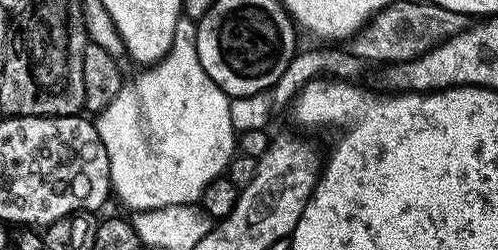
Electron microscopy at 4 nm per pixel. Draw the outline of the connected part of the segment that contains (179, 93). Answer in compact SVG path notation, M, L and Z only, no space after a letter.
M179 18L176 32L172 32L172 44L165 56L143 69L146 71L135 80L131 90L130 87L123 88L116 96L118 102L112 100L114 106L108 104L108 108L97 111L96 116L102 122L96 117L93 119L96 132L106 130L106 126L122 126L122 134L118 134L118 138L122 138L122 146L106 151L113 197L119 198L130 212L147 212L172 205L195 205L201 199L204 188L227 173L227 166L236 155L232 99L210 79L208 72L204 72L204 64L200 64L194 43L197 31L195 19Z

